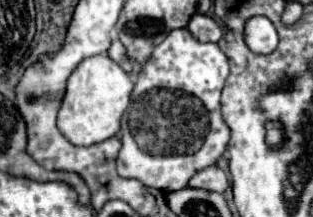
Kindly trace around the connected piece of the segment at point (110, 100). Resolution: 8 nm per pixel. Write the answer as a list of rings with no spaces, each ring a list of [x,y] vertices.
[[[95,55],[83,59],[75,73],[67,79],[67,93],[57,117],[59,131],[73,143],[73,145],[95,145],[105,139],[111,139],[119,131],[121,115],[125,113],[131,91],[135,83],[129,73],[125,73],[115,61],[107,55]]]

